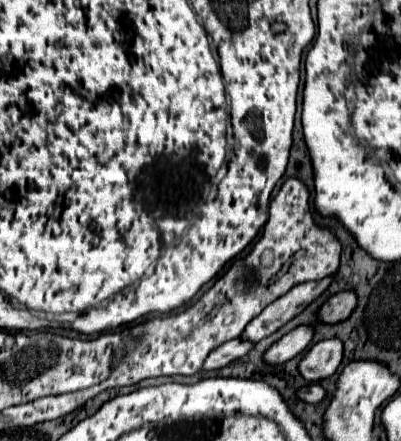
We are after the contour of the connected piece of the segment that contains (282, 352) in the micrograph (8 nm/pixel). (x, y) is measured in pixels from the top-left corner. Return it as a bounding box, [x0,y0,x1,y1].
[264,325,314,365]

